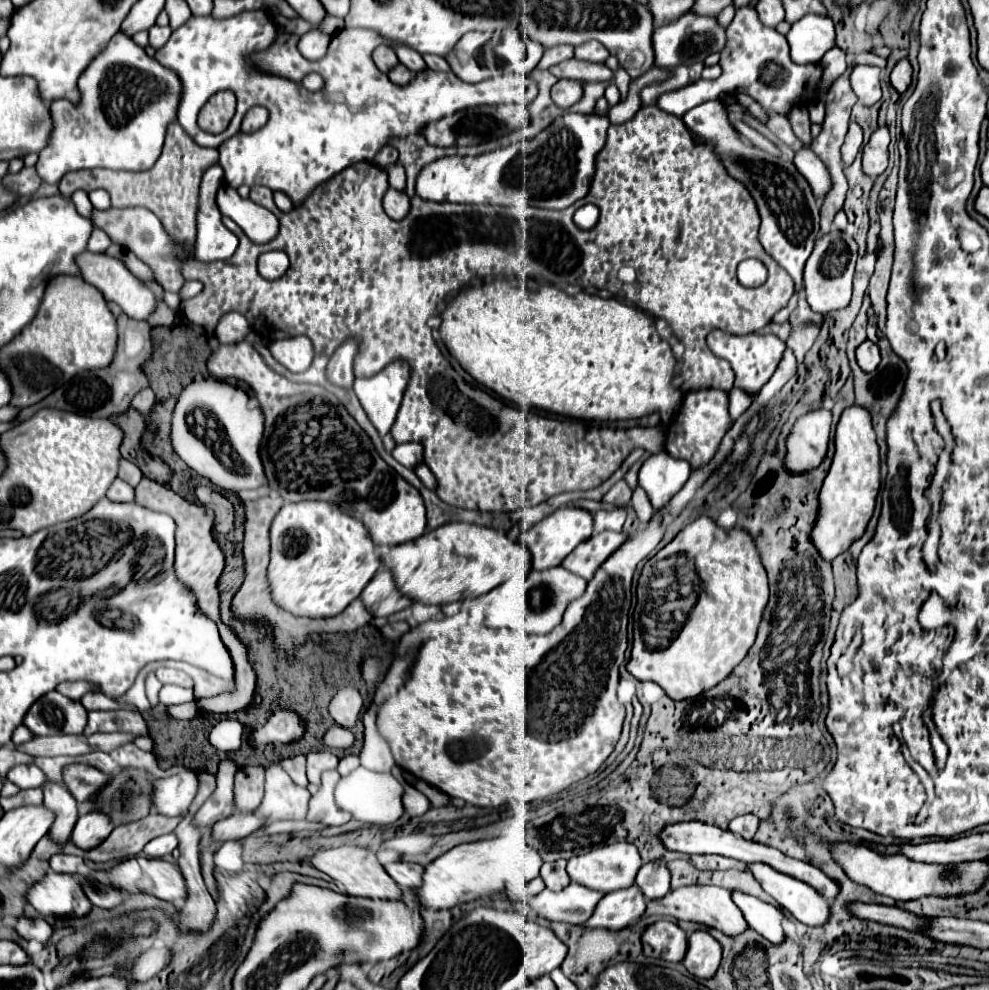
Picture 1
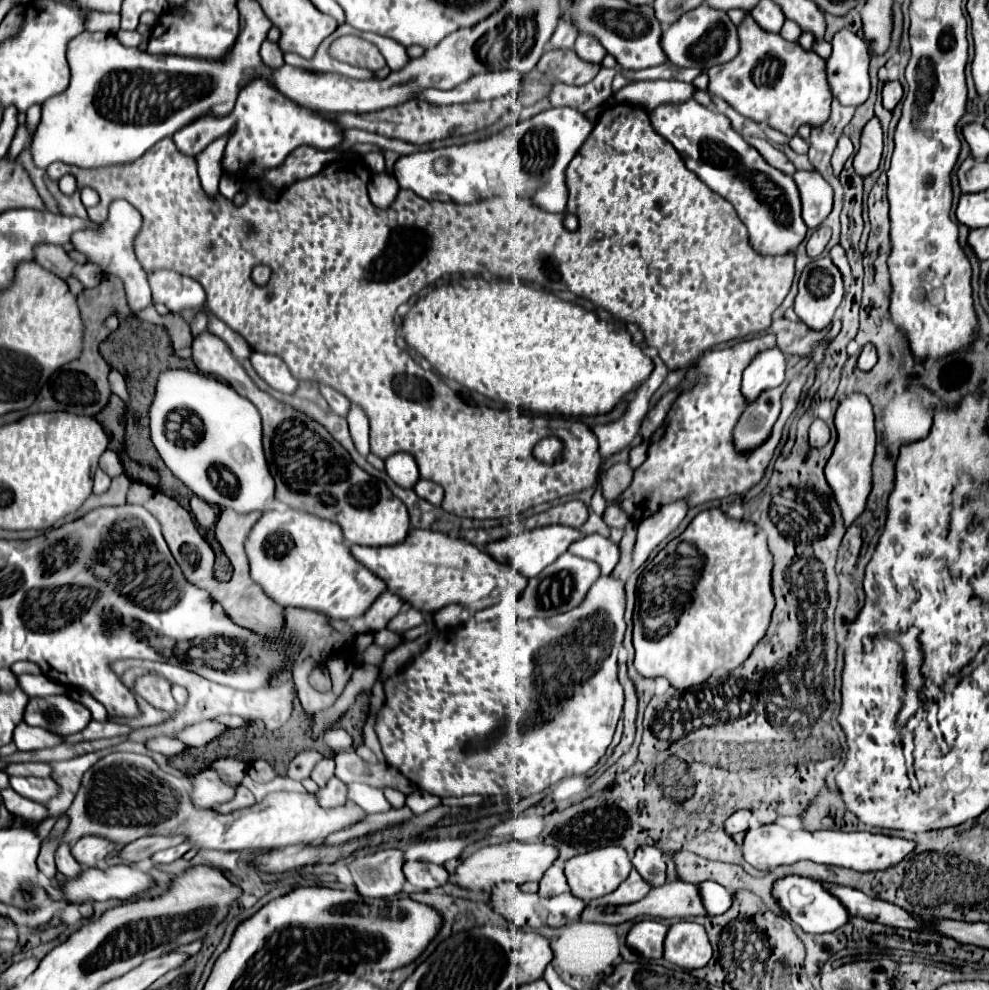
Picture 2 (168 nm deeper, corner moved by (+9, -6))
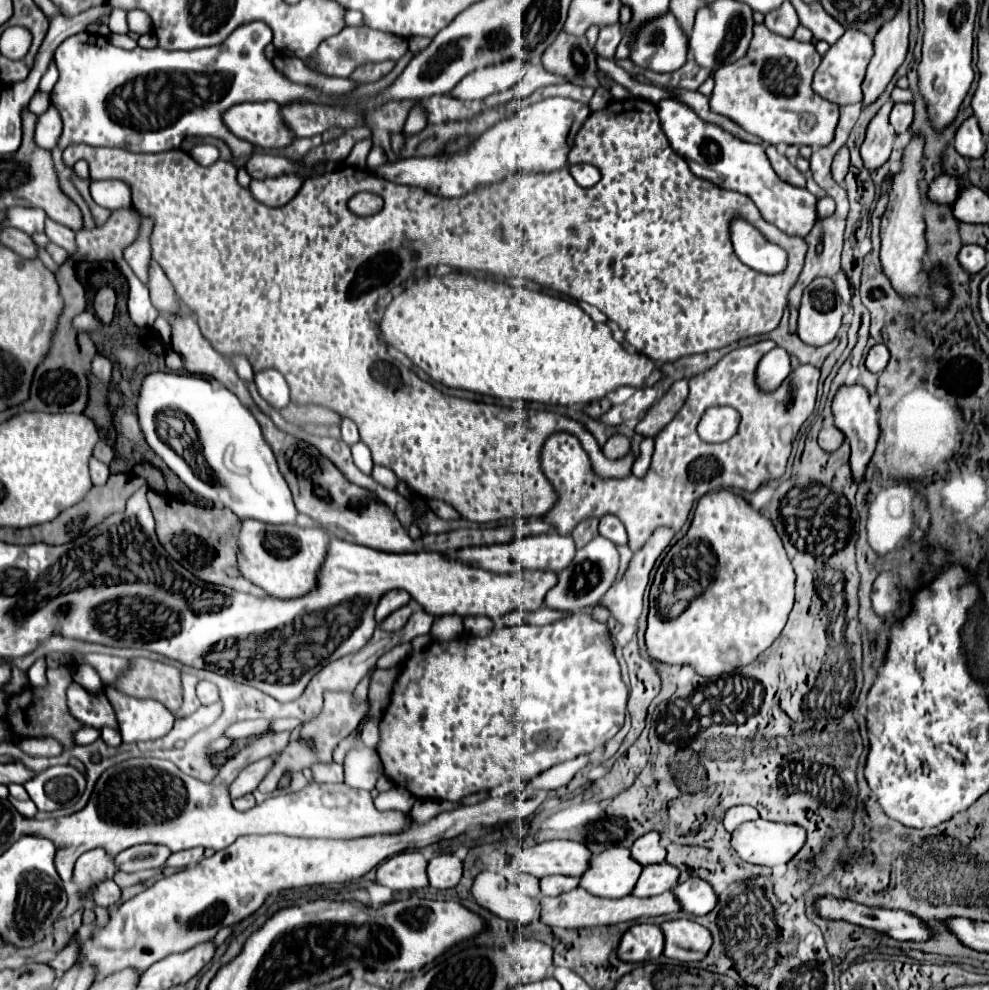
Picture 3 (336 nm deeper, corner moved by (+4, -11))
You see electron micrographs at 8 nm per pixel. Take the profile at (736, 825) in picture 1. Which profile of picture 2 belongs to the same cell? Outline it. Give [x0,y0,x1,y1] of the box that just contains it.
[725,811,751,835]

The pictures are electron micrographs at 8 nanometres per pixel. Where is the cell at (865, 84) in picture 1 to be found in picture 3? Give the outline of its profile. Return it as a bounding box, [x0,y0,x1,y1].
[812,30,874,104]

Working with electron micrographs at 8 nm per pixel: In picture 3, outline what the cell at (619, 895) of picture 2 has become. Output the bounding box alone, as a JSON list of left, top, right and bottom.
[632,862,680,898]

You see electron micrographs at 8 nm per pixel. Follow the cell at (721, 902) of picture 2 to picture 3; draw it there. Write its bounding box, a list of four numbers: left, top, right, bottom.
[672,878,716,916]

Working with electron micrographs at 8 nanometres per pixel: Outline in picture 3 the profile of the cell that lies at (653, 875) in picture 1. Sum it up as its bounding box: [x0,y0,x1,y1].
[630,830,666,864]

